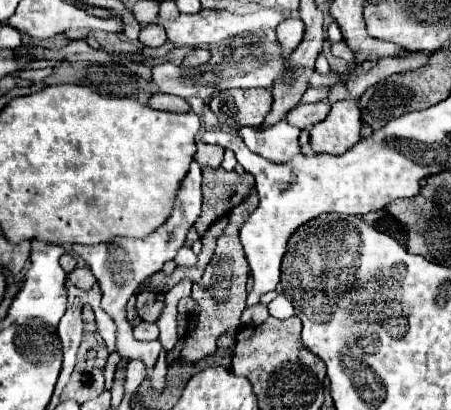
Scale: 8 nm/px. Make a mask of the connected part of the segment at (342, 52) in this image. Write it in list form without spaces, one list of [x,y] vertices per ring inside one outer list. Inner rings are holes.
[[[339,42],[334,44],[331,51],[334,56],[340,57],[346,61],[356,61],[353,52],[345,42]]]

